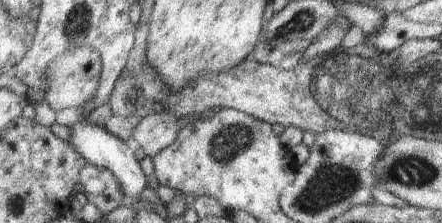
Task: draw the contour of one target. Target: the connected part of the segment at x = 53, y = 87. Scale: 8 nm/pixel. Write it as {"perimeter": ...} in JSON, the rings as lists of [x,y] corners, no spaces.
{"perimeter":[[[76,47],[72,51],[66,51],[64,55],[60,55],[60,59],[52,63],[51,70],[48,71],[48,87],[46,87],[44,101],[56,112],[71,107],[83,111],[86,103],[94,101],[96,97],[101,74],[102,59],[94,47]]]}

